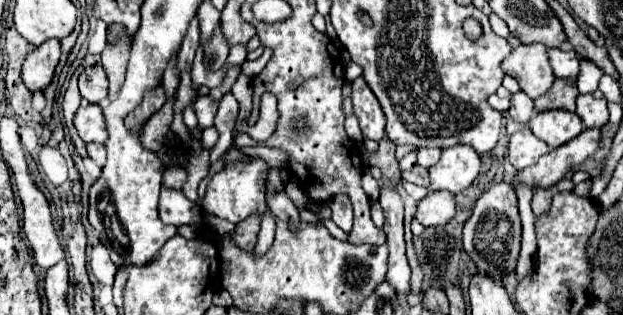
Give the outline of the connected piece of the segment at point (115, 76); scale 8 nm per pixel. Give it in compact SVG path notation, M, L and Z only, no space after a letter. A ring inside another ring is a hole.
M111 24L107 28L107 46L101 54L101 64L109 79L109 96L107 100L113 100L117 96L117 90L124 82L127 68L127 58L129 58L129 34L121 24Z

